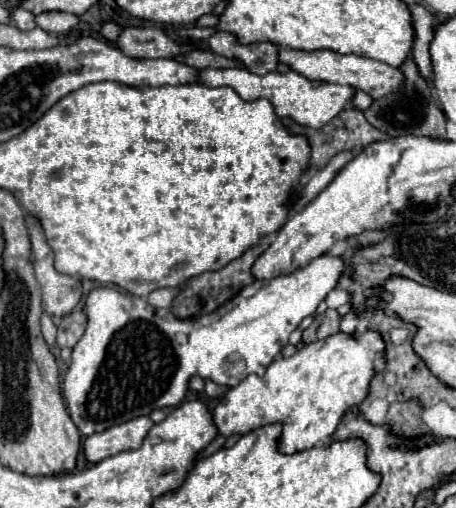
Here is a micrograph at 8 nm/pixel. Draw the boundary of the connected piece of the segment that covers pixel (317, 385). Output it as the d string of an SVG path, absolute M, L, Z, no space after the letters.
M350 310L342 318L342 332L336 332L324 340L306 344L290 358L274 360L264 376L248 374L236 388L230 388L216 406L212 418L222 436L234 432L246 434L254 428L282 422L280 452L292 454L332 438L344 414L362 404L370 392L370 380L376 374L374 360L384 360L386 342L378 330L366 330L360 336L344 334L354 332L358 314Z

